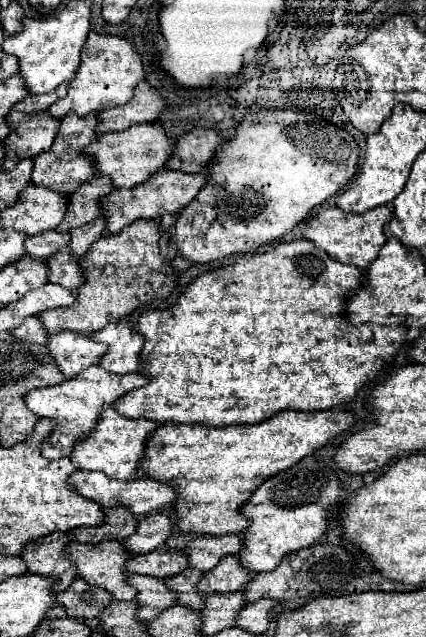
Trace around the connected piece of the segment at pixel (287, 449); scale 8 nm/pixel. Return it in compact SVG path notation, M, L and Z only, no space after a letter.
M330 409L330 411L312 411L312 413L304 413L304 411L280 411L276 413L274 417L262 421L262 423L256 423L256 425L240 425L240 427L206 427L206 425L198 425L198 423L186 423L186 425L178 425L178 423L166 423L166 425L160 425L152 435L150 435L150 441L146 445L146 451L144 451L144 461L142 461L142 469L140 469L140 475L144 477L152 477L152 479L158 479L158 481L168 481L180 495L176 499L176 511L178 511L178 527L184 531L184 533L204 533L204 535L230 535L230 533L242 533L250 521L242 515L242 505L250 499L250 493L254 493L266 479L274 477L276 473L274 471L286 471L290 469L290 465L296 465L298 461L302 461L304 457L312 455L314 451L322 449L330 439L346 433L348 429L352 429L352 425L356 425L356 417L352 413L344 413L344 411L338 411L338 409Z

